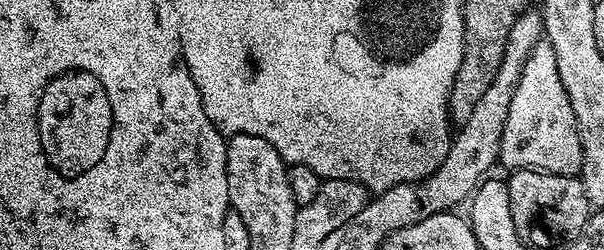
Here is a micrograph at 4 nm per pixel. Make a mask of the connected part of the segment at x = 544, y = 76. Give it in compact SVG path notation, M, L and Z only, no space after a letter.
M547 41L536 43L530 57L526 57L522 77L510 101L510 113L506 113L506 129L502 129L498 163L501 168L508 167L509 172L549 171L555 175L576 175L580 166L584 164L584 150L578 133L578 121L574 117L570 97L562 85L562 77L558 77L558 57L554 57L554 49Z

